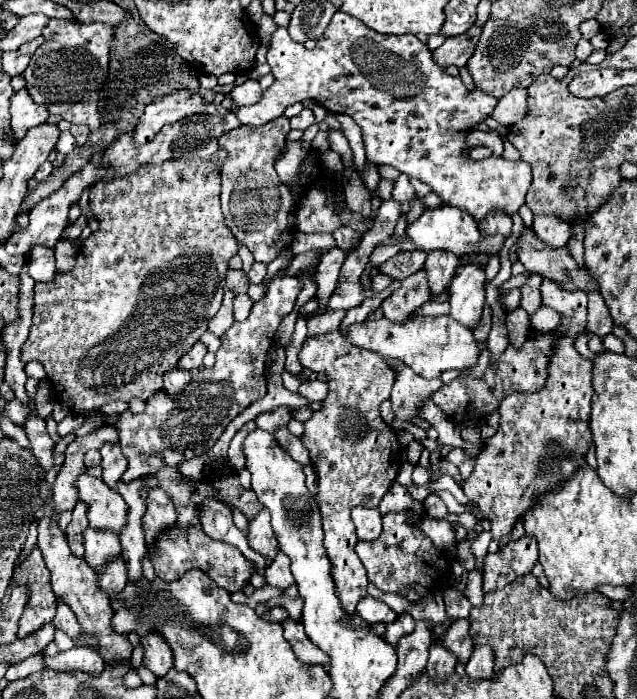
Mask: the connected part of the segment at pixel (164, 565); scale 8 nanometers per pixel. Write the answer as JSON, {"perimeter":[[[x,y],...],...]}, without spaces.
{"perimeter":[[[171,528],[165,534],[161,534],[157,538],[157,556],[155,556],[153,566],[155,566],[157,576],[167,582],[181,578],[185,574],[185,570],[199,568],[211,580],[215,580],[221,588],[233,588],[233,592],[241,590],[249,582],[249,578],[257,572],[253,562],[247,560],[235,546],[217,542],[217,540],[209,538],[203,530],[195,530],[195,528],[189,528],[189,530]]]}

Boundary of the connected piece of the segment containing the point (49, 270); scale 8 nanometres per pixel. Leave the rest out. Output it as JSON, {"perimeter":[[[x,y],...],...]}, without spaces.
{"perimeter":[[[33,246],[31,258],[27,260],[29,276],[35,282],[49,282],[55,276],[55,252],[45,246]]]}

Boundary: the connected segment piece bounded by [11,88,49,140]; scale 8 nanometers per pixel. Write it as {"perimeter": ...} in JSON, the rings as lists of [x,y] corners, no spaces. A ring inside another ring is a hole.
{"perimeter":[[[25,88],[11,96],[11,130],[17,140],[21,140],[29,128],[43,124],[47,116],[49,112],[35,104]]]}

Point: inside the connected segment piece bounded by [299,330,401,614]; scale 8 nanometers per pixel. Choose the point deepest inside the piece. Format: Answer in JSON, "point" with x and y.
{"point":[356,456]}

